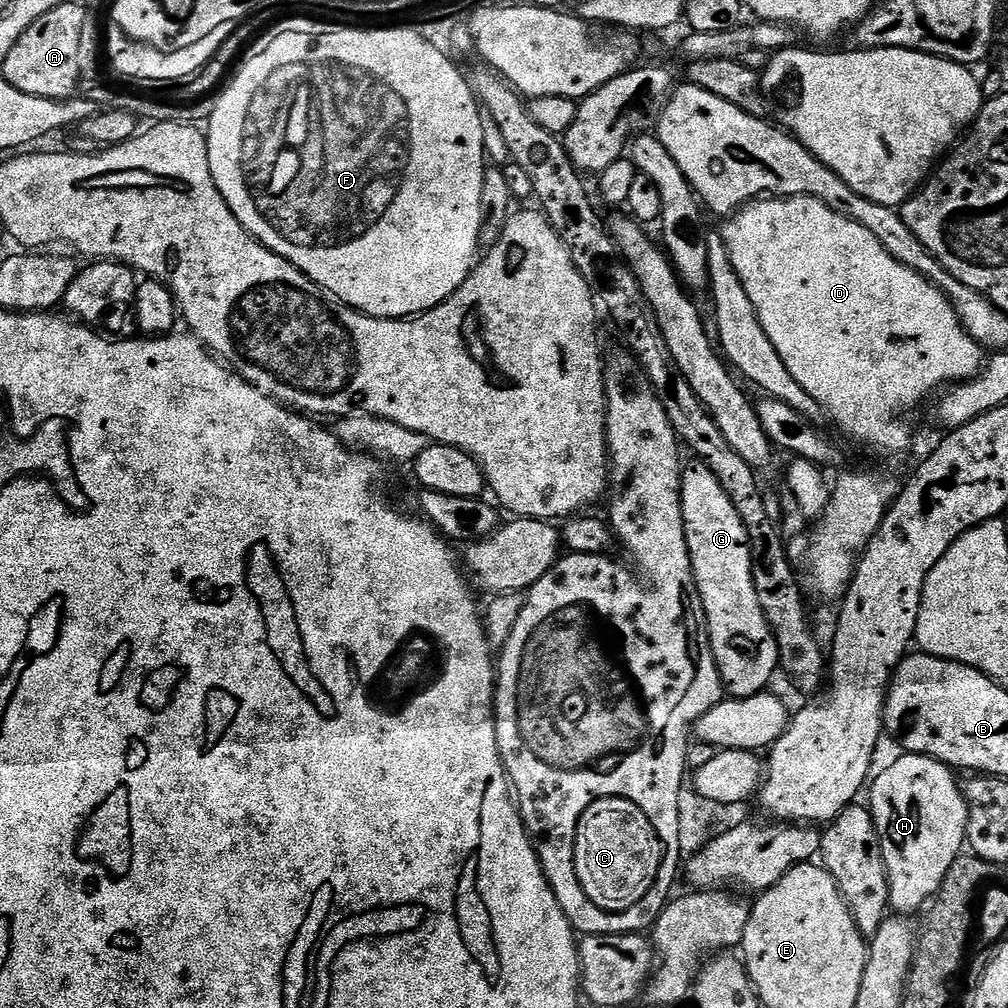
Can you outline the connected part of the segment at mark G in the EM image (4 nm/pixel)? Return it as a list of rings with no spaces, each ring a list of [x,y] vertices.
[[[699,462],[683,469],[680,477],[680,501],[682,518],[686,530],[686,542],[690,550],[692,579],[696,581],[696,595],[702,605],[704,622],[708,625],[708,641],[714,654],[714,662],[720,671],[729,697],[741,700],[747,696],[756,696],[769,687],[772,675],[780,668],[779,647],[776,636],[767,622],[758,602],[758,593],[754,586],[752,573],[752,550],[747,528],[727,497],[726,491],[719,485],[718,479],[708,467]]]

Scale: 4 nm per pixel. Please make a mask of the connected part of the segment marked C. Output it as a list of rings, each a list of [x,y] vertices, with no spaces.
[[[611,796],[595,800],[579,819],[578,830],[575,832],[575,872],[586,896],[608,913],[625,912],[645,897],[656,881],[663,854],[660,833],[654,830],[646,814],[628,799]]]

